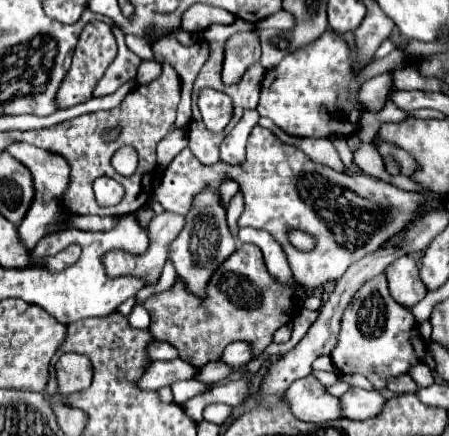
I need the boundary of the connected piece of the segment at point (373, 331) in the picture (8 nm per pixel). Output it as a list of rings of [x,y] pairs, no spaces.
[[[383,274],[365,282],[345,310],[337,346],[333,348],[331,358],[341,374],[363,374],[375,390],[385,390],[389,378],[409,374],[415,364],[425,362],[427,350],[415,316],[409,308],[391,298]]]

